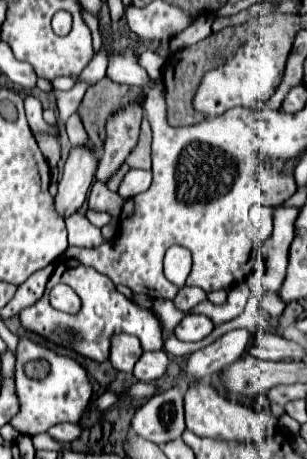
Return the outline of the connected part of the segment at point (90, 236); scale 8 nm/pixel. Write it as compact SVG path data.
M73 214L65 220L67 232L69 232L69 246L77 248L93 248L103 242L101 230L95 228L83 214Z

